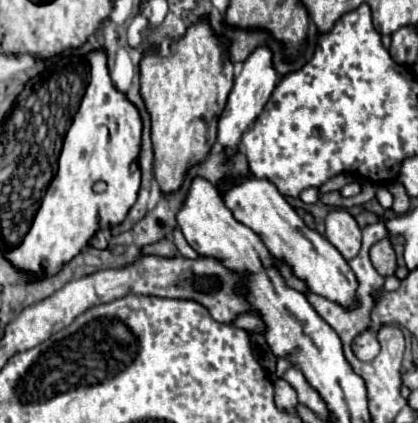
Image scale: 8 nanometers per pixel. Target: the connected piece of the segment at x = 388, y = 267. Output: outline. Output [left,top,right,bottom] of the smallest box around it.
[370,239,396,277]

